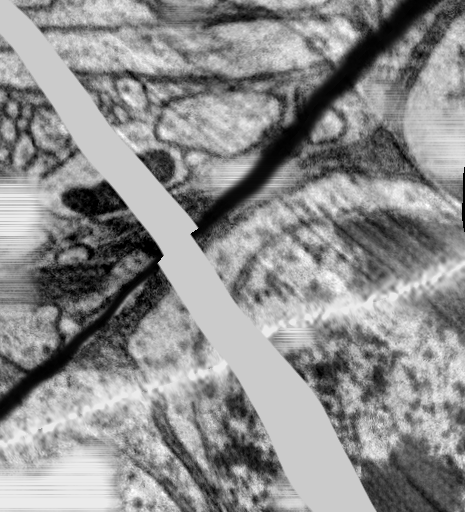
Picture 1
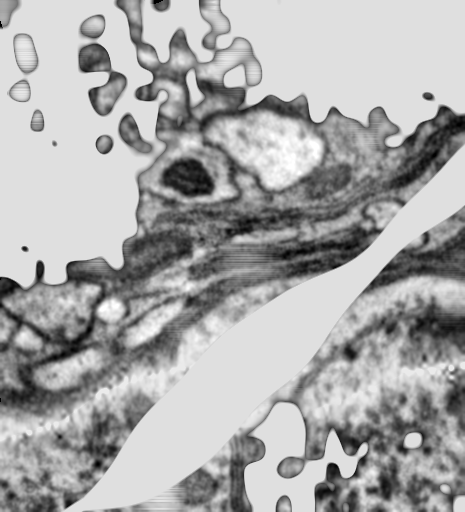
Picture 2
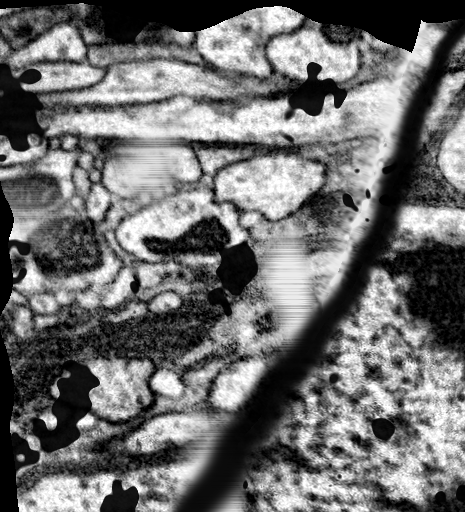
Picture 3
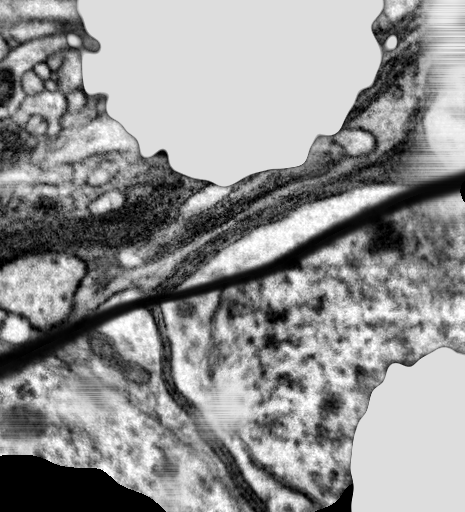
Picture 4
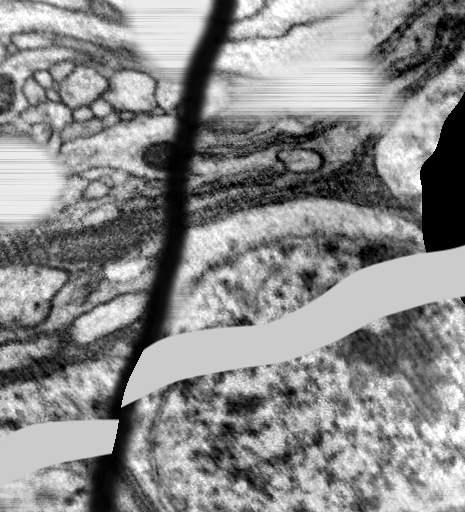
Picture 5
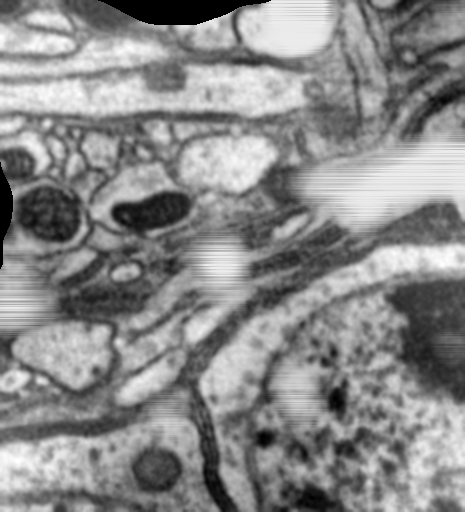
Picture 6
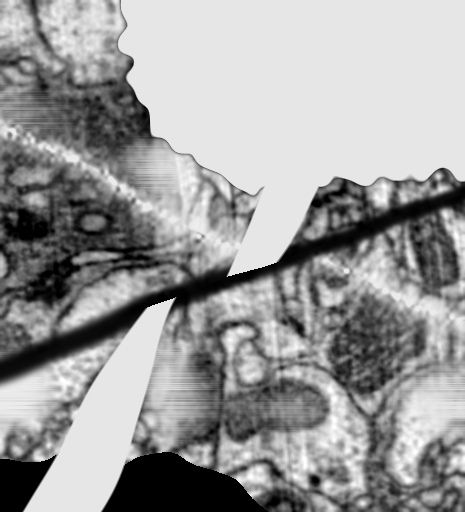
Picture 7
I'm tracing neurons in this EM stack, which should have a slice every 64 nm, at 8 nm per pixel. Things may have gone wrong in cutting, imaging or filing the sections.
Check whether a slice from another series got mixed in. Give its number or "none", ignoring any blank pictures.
7

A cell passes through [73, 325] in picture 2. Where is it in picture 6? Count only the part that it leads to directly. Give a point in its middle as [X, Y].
[77, 354]

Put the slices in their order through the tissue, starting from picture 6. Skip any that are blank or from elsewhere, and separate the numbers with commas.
6, 1, 3, 2, 5, 4

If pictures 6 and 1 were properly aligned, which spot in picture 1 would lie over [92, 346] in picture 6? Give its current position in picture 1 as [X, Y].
[40, 326]

